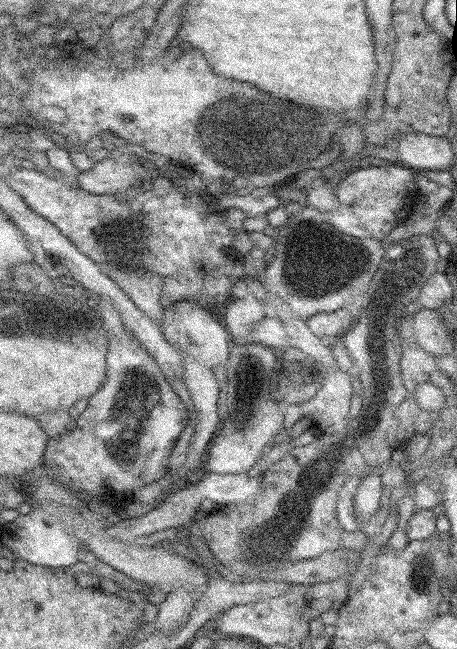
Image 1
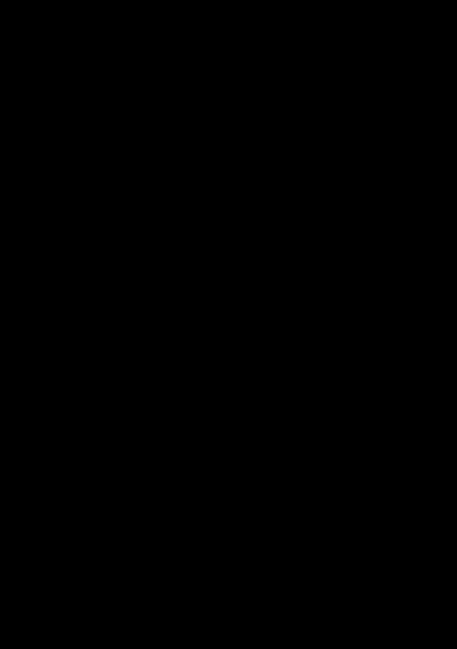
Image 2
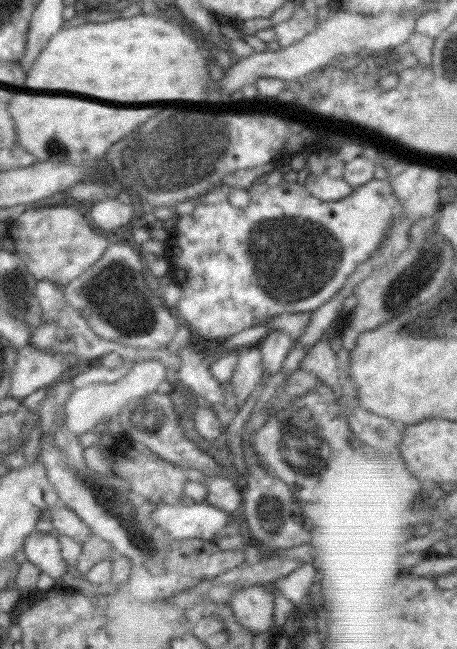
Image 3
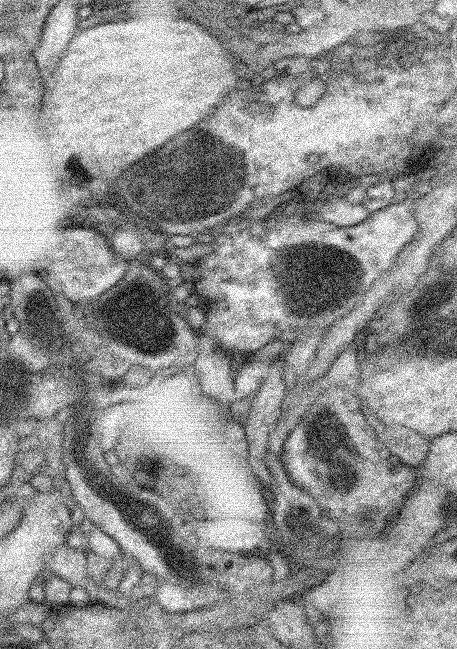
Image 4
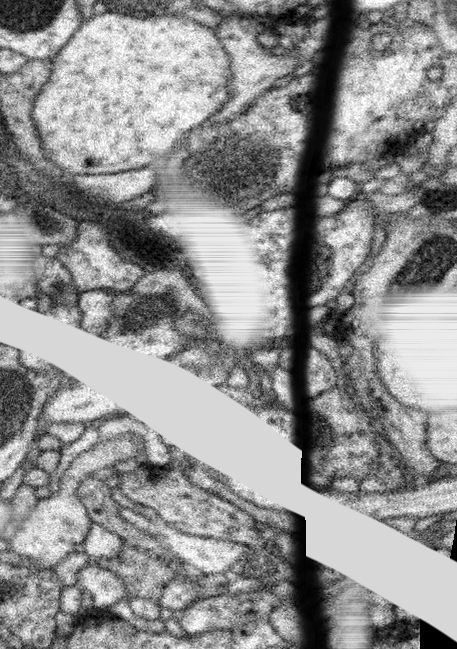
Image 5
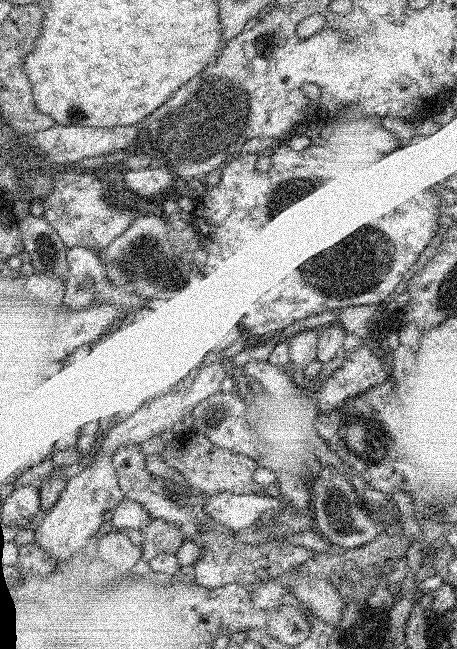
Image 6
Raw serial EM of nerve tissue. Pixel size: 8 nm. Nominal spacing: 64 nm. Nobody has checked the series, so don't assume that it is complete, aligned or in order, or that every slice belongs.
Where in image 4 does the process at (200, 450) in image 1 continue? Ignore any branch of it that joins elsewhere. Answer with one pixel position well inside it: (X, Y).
(265, 412)

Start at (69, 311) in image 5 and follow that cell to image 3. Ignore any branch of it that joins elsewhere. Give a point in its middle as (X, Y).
(17, 331)

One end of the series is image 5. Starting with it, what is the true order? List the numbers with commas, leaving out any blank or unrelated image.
5, 6, 3, 4, 1

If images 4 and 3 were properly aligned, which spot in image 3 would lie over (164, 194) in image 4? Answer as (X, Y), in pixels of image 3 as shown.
(146, 167)

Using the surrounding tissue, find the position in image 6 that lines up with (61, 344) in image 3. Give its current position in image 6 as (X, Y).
(93, 304)

